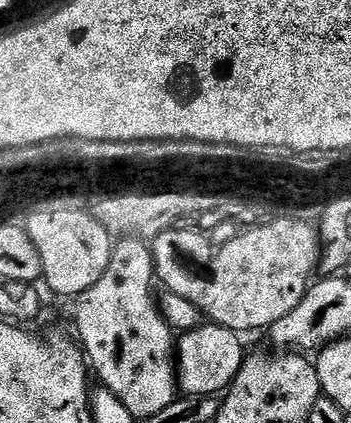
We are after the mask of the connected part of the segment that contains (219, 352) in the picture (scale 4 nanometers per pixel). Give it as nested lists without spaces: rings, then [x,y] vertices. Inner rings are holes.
[[[213,322],[183,332],[174,351],[179,390],[188,397],[216,397],[227,392],[246,358],[240,339],[237,332]]]

